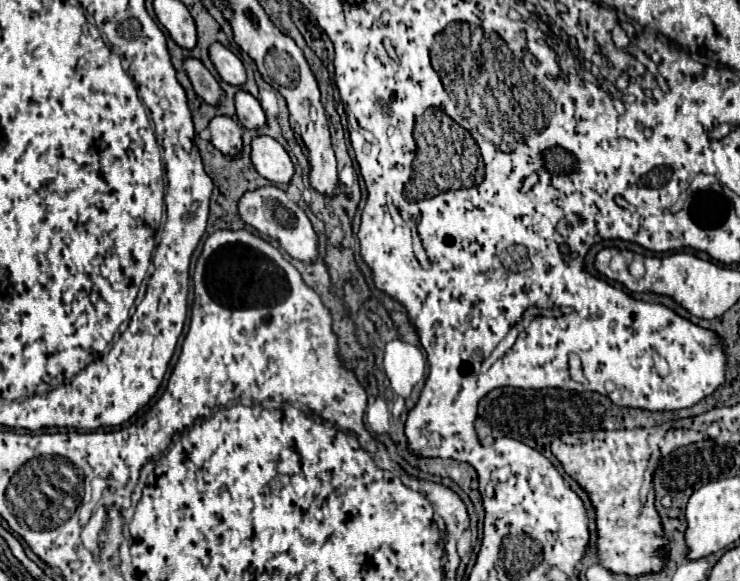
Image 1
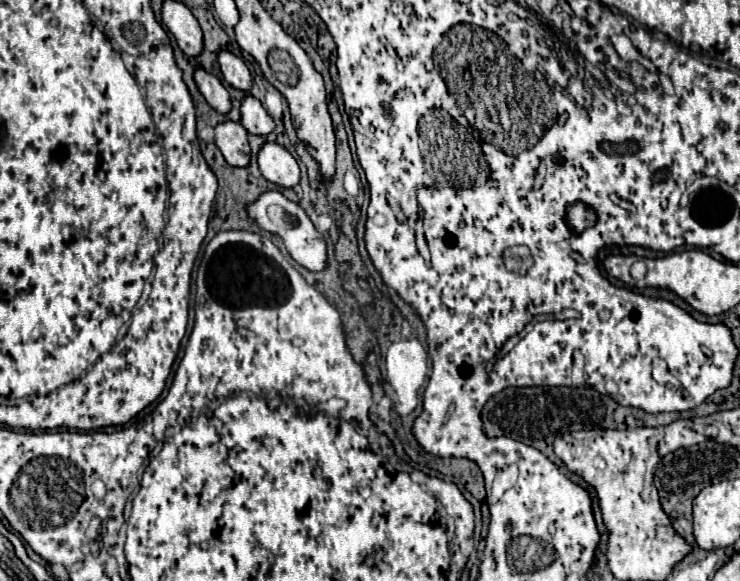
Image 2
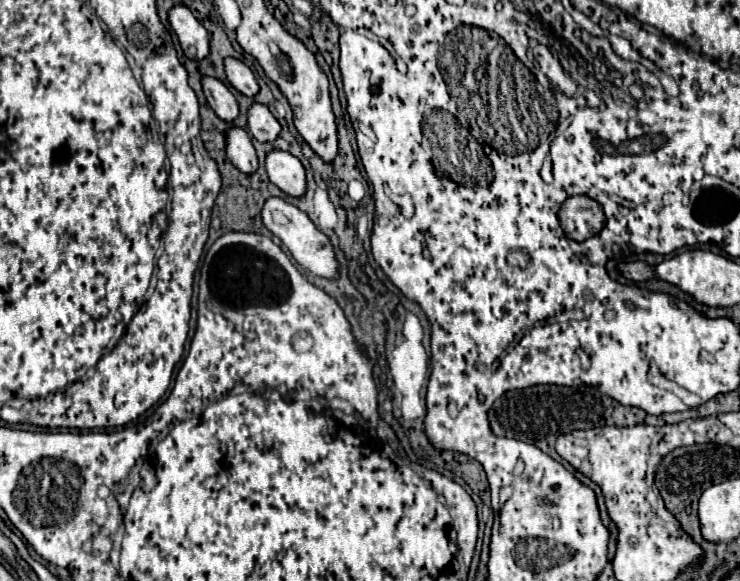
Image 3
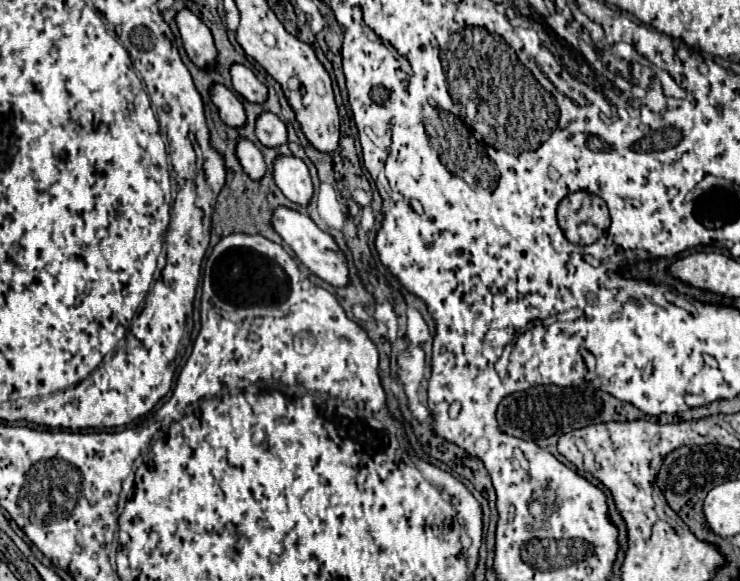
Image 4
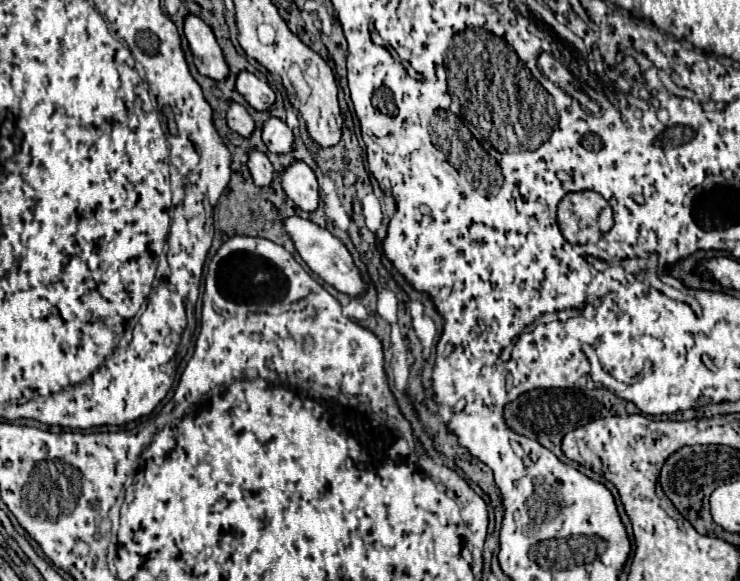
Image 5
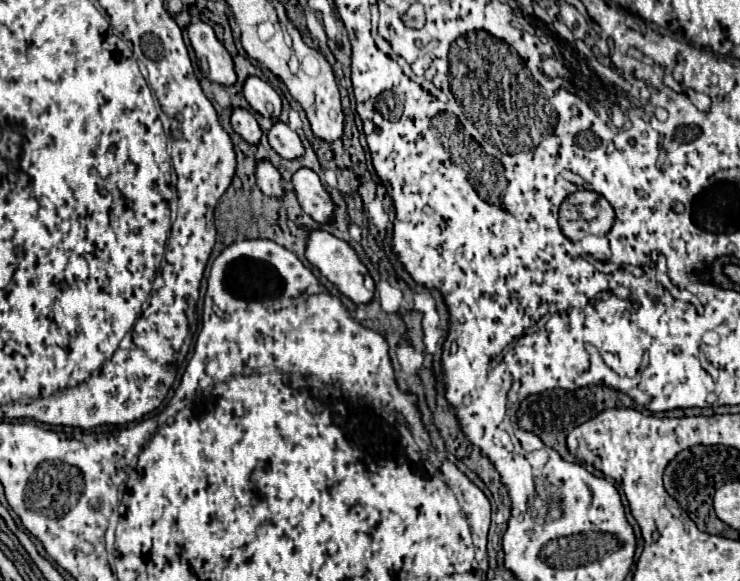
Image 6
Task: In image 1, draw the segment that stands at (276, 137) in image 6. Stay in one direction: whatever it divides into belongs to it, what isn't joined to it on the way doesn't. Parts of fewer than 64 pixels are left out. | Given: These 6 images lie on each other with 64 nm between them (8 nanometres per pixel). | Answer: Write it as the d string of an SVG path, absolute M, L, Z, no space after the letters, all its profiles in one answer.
M238 90L238 94L236 94L236 112L238 112L240 124L248 130L258 130L258 128L266 126L266 114L264 114L260 102L244 90Z

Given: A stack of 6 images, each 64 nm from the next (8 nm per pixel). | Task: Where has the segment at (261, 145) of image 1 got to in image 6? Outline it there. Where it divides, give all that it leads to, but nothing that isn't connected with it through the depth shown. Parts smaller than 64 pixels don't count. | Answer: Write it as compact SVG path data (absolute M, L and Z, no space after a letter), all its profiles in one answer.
M300 168L292 176L292 186L296 190L302 210L308 216L312 216L318 224L334 222L334 202L332 202L328 190L322 186L316 172L312 172L308 168Z

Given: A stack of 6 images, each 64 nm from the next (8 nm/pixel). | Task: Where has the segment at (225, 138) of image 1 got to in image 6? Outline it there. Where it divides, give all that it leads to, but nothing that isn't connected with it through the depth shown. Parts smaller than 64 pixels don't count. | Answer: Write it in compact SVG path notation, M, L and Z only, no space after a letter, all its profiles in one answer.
M260 162L256 168L256 178L260 190L270 198L284 198L284 186L280 172L270 162Z

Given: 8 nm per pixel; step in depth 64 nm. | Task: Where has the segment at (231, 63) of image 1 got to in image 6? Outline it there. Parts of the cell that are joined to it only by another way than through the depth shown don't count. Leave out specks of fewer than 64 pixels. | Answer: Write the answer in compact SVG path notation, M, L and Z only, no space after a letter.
M248 78L244 82L244 96L248 100L248 104L262 114L264 118L272 118L278 120L282 114L282 98L278 96L278 92L264 80L260 78Z

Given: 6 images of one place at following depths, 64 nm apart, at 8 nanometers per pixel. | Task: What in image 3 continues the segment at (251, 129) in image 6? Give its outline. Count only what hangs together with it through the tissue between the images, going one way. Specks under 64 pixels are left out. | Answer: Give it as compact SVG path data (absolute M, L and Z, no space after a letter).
M202 78L202 86L204 86L204 94L206 94L210 108L218 114L218 118L226 122L234 122L240 116L238 102L224 82L216 78Z

